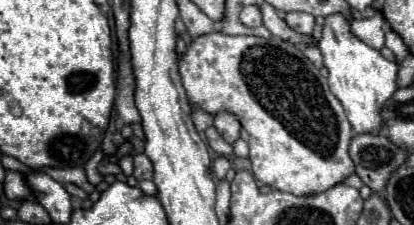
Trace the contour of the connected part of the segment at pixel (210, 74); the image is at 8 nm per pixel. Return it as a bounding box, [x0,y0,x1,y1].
[179,32,353,196]

